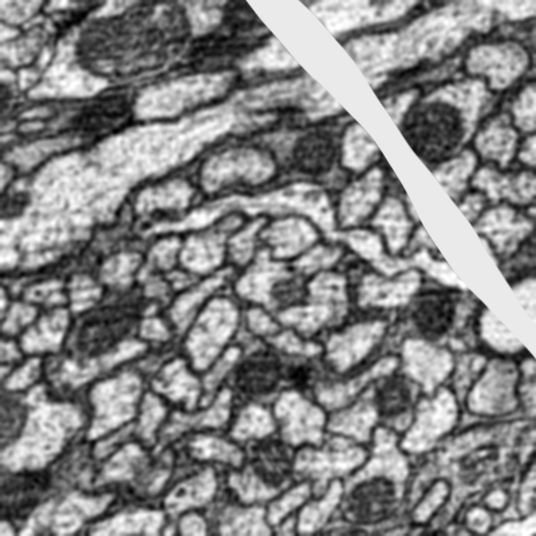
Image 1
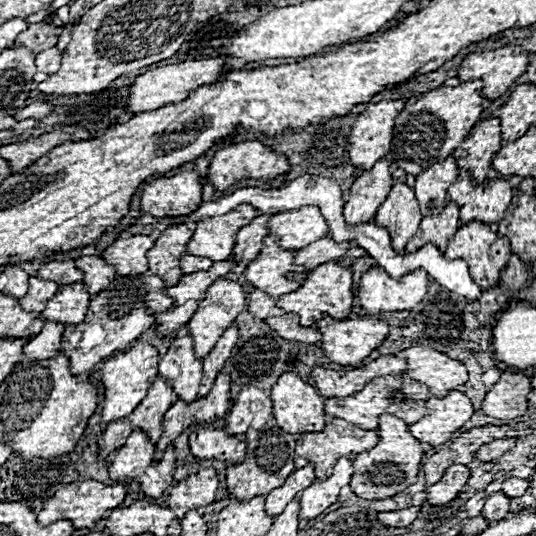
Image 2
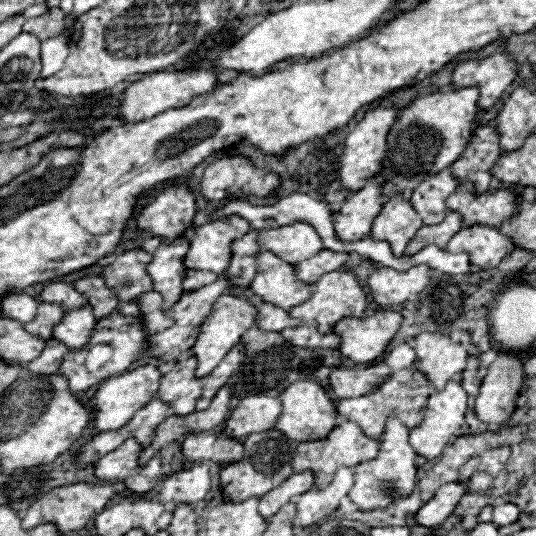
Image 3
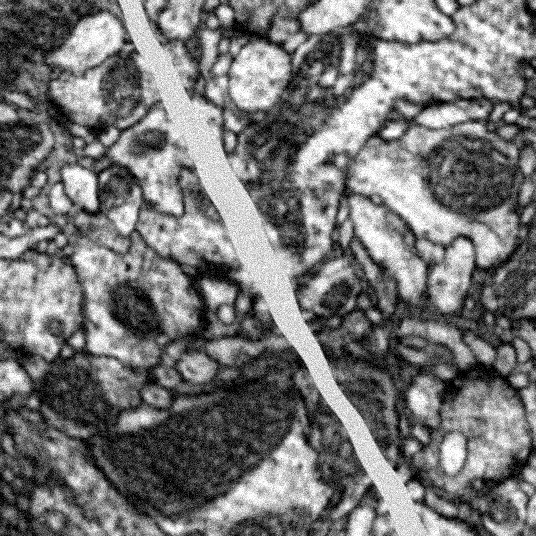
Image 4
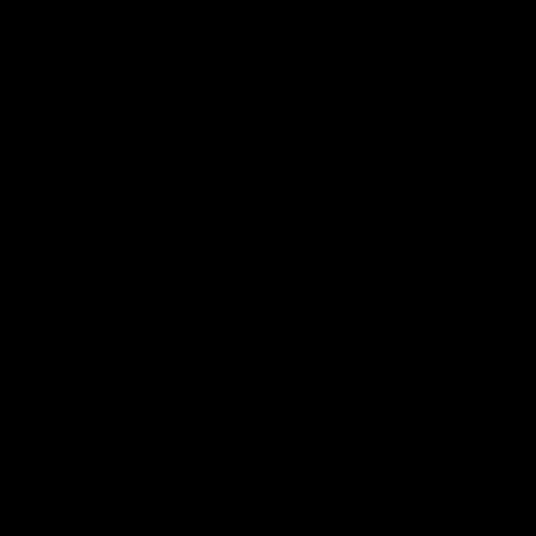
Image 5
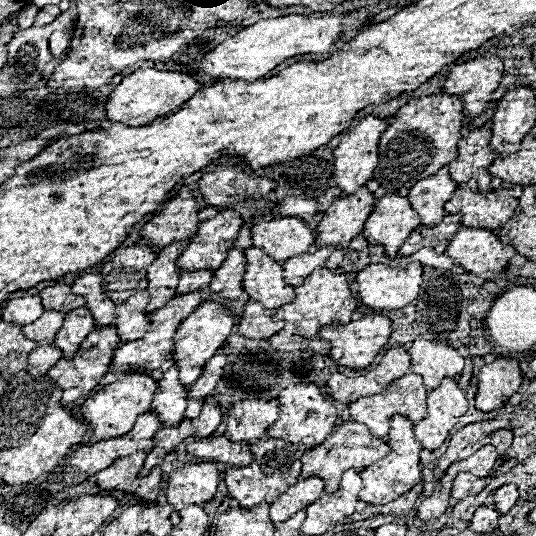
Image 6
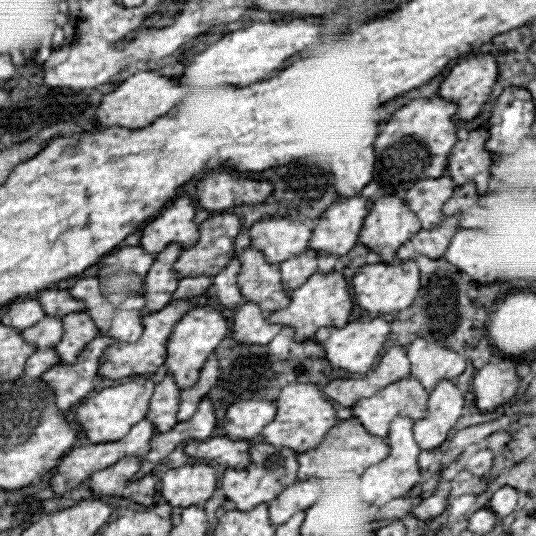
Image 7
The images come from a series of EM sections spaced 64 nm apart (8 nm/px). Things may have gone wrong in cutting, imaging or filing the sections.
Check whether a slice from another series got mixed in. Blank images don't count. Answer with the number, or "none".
4

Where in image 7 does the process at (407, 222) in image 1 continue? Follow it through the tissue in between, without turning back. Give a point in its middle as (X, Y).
(390, 224)

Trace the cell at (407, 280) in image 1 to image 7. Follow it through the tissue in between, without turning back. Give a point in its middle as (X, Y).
(380, 288)

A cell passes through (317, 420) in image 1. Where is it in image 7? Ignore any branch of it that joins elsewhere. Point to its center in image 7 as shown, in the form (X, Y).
(302, 419)

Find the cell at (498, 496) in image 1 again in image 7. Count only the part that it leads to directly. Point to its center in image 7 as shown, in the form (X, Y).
(504, 502)

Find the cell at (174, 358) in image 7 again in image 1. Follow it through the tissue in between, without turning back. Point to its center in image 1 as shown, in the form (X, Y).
(217, 324)

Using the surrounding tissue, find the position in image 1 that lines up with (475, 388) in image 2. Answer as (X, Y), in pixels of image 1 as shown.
(461, 381)

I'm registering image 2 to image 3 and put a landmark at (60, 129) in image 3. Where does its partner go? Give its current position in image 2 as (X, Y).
(63, 125)

